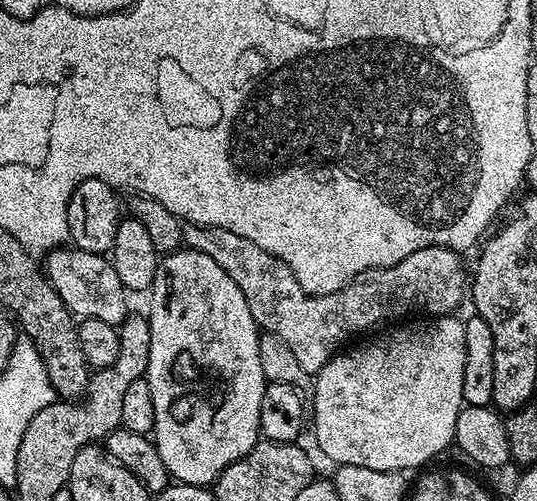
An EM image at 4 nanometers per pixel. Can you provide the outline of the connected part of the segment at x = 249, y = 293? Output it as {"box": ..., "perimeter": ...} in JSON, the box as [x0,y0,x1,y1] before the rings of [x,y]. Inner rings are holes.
{"box":[184,226,468,374],"perimeter":[[[190,226],[185,229],[184,240],[189,247],[195,248],[200,254],[208,254],[212,262],[220,262],[224,266],[224,274],[240,286],[240,294],[248,302],[248,310],[252,310],[252,318],[258,323],[262,332],[270,332],[276,338],[281,338],[288,345],[292,354],[300,361],[300,366],[311,374],[317,374],[322,367],[343,351],[345,340],[357,332],[366,332],[373,324],[381,320],[390,320],[393,316],[406,316],[410,311],[423,312],[422,316],[433,318],[457,313],[462,299],[468,296],[468,268],[462,265],[462,260],[453,248],[430,246],[424,250],[416,250],[416,254],[408,254],[391,268],[369,268],[359,274],[351,284],[341,288],[339,292],[323,296],[309,296],[296,282],[296,274],[280,258],[268,254],[268,250],[260,250],[256,242],[248,242],[248,238],[240,238],[240,234],[232,234],[232,230],[223,228],[203,228]]]}

